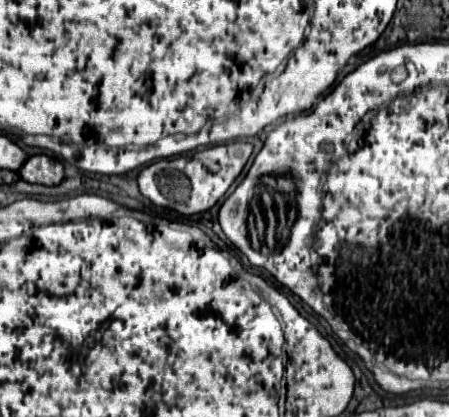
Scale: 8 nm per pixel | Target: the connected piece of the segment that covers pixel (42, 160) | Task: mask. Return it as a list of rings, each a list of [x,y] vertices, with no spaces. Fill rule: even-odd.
[[[34,155],[28,159],[28,163],[18,171],[20,177],[28,183],[38,185],[60,185],[64,181],[64,165],[52,155]]]

